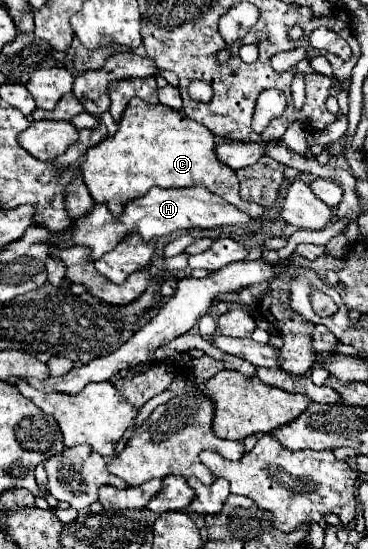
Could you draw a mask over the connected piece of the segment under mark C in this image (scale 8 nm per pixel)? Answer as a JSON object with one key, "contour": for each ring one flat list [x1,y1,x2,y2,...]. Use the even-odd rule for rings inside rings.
{"contour":[[139,97,129,101,119,121,117,133,87,149,81,163,81,173,93,201,105,205,115,219,121,217,129,201,139,199,151,187,175,189,203,185,253,219,258,219,265,211,263,206,241,199,235,171,219,163,215,157,215,141,209,129,195,123,193,119,187,119,179,111,173,111,165,105,145,103]]}

